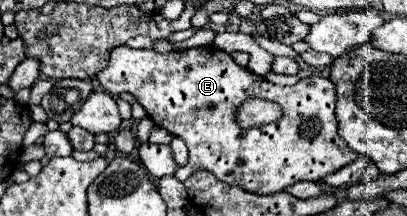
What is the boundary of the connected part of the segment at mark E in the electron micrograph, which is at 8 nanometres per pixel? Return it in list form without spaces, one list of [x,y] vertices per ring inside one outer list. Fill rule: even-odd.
[[[118,46],[112,50],[108,66],[96,74],[96,80],[112,96],[122,92],[132,94],[146,108],[154,124],[186,142],[190,156],[188,164],[176,170],[180,180],[186,180],[198,168],[206,168],[226,184],[254,194],[276,194],[300,180],[318,182],[358,158],[338,136],[334,116],[336,94],[328,78],[310,76],[300,78],[294,86],[276,86],[240,68],[230,54],[214,46],[170,54]],[[250,96],[278,102],[284,116],[278,122],[242,130],[234,122],[234,110]]]

